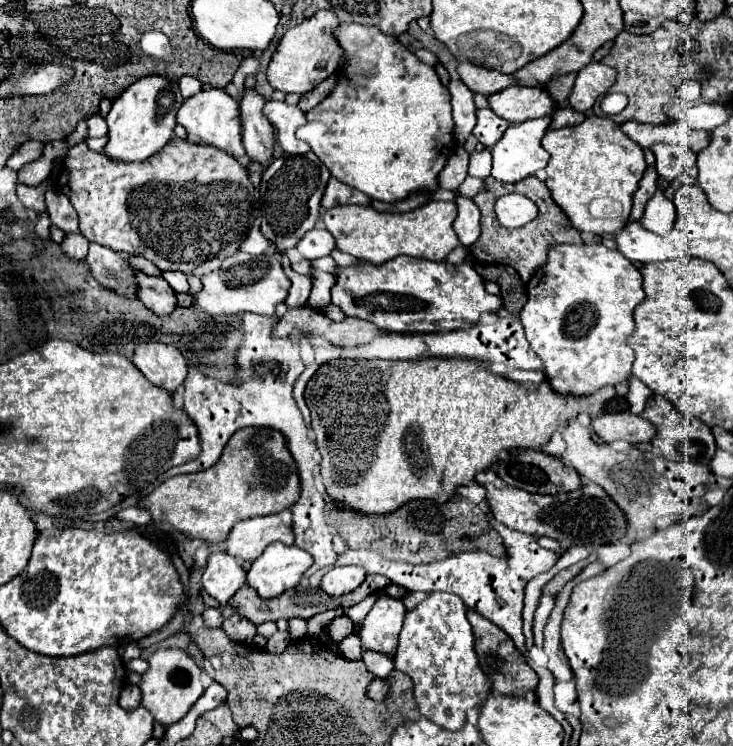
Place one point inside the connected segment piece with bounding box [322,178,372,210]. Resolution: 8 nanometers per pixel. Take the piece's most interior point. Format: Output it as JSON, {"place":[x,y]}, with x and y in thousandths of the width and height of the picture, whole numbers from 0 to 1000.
{"place":[460,257]}

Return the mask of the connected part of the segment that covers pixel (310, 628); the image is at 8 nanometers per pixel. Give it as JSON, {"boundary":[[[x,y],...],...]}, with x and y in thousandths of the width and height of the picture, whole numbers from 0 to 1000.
{"boundary":[[[461,814],[432,823],[419,831],[419,853],[434,854],[437,847],[458,827],[469,823],[469,815]]]}

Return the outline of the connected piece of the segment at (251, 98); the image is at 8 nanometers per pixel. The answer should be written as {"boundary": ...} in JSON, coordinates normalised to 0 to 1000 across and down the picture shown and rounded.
{"boundary":[[[336,121],[327,137],[330,188],[336,206],[344,217],[363,220],[374,204],[374,172],[357,153],[360,131],[349,121]]]}

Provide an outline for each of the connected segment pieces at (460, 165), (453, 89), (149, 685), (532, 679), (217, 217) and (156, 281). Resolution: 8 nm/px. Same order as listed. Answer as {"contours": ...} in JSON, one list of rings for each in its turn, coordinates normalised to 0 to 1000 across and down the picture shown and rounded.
{"contours":[[[[622,198],[611,212],[606,228],[600,231],[598,239],[600,252],[622,257],[622,252],[633,244],[636,236],[638,236],[638,204],[633,198]]],[[[614,107],[611,121],[617,126],[617,158],[619,158],[619,185],[628,196],[636,193],[638,182],[649,169],[649,139],[647,126],[628,107]]],[[[216,869],[202,882],[202,898],[194,903],[188,922],[194,928],[194,944],[207,954],[210,968],[232,973],[256,957],[265,941],[278,930],[273,903],[276,898],[267,893],[267,887],[251,871],[243,869]]],[[[638,818],[638,831],[649,850],[649,874],[655,882],[655,893],[674,914],[671,925],[677,930],[688,930],[688,933],[715,933],[718,928],[729,928],[734,920],[734,903],[720,893],[718,882],[704,871],[696,853],[647,818]]],[[[237,185],[229,196],[224,196],[224,201],[213,204],[207,212],[196,214],[196,217],[177,217],[177,220],[169,220],[169,217],[153,217],[147,212],[142,212],[142,206],[136,204],[128,204],[123,201],[115,190],[98,196],[85,217],[85,231],[79,233],[76,239],[76,249],[82,252],[85,249],[85,257],[95,265],[104,287],[106,287],[106,298],[109,298],[109,311],[123,322],[123,324],[131,324],[131,327],[139,327],[139,330],[150,330],[153,335],[164,335],[164,338],[172,338],[172,340],[180,340],[180,343],[196,343],[199,349],[210,351],[221,365],[226,362],[246,362],[246,365],[262,365],[267,357],[273,357],[276,351],[286,349],[286,346],[308,346],[311,340],[319,340],[327,327],[333,324],[333,319],[338,316],[344,300],[347,300],[347,265],[344,265],[344,257],[347,257],[347,249],[338,239],[338,228],[314,206],[297,201],[297,198],[289,198],[289,196],[281,196],[281,193],[262,193],[256,188],[246,188],[246,185]]],[[[186,362],[186,378],[188,402],[196,405],[199,413],[205,413],[216,424],[235,421],[235,416],[240,413],[240,391],[224,373],[210,373]]]]}

